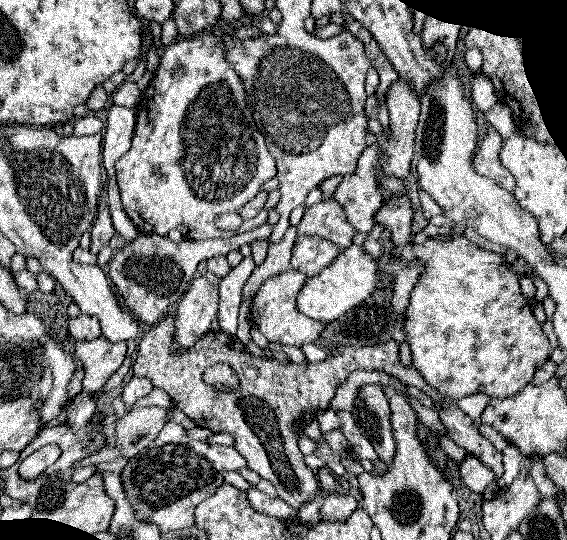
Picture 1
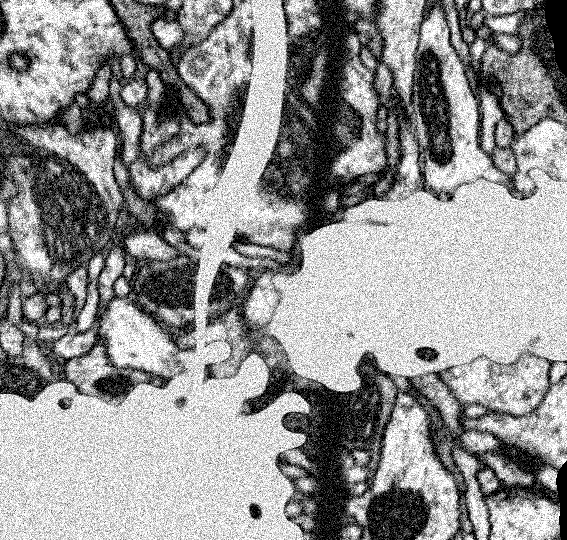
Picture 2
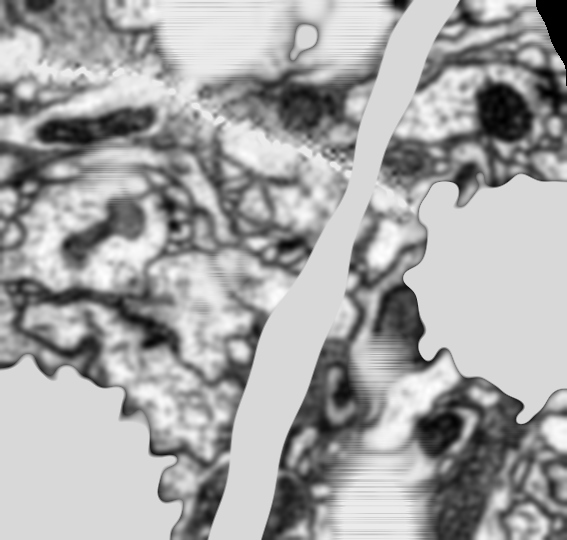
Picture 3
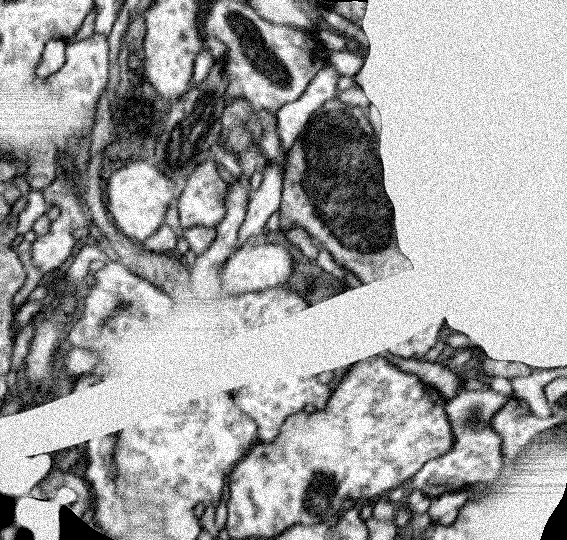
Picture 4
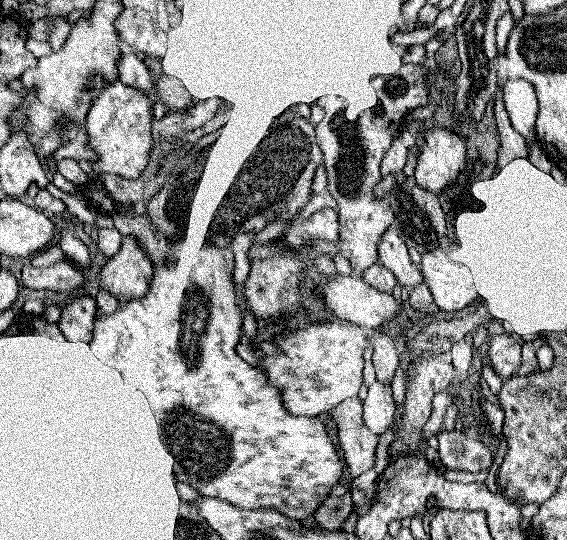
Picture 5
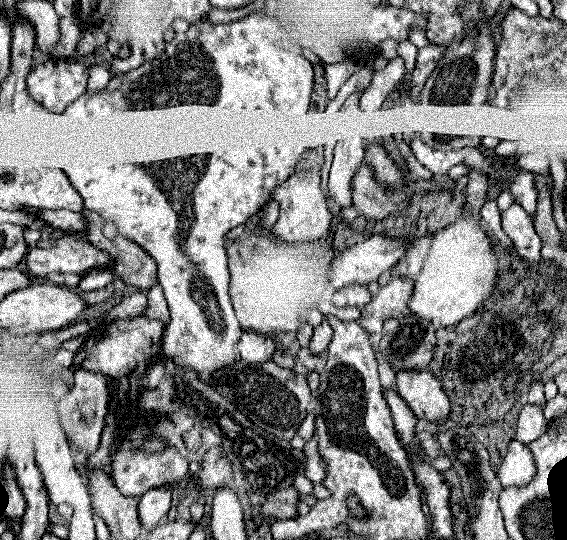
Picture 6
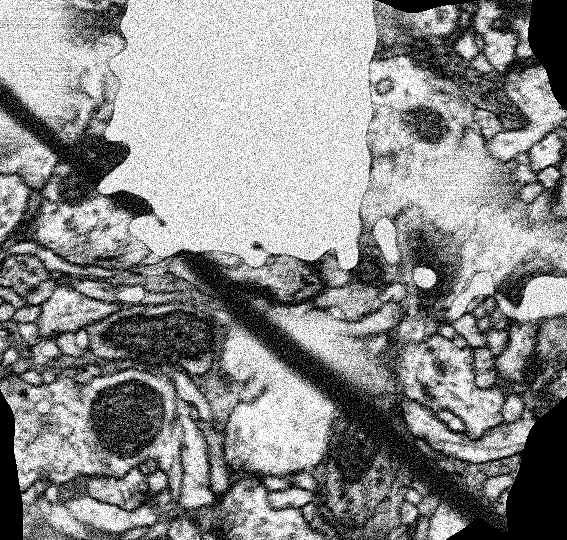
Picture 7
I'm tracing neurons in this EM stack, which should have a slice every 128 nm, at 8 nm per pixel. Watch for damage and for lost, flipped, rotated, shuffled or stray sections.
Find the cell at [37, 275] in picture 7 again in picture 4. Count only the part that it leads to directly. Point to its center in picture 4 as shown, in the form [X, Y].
[207, 521]

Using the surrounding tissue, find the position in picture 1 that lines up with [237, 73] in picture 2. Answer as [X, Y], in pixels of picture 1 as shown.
[219, 75]

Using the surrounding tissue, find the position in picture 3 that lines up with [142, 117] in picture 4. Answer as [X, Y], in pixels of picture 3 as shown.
[303, 96]

